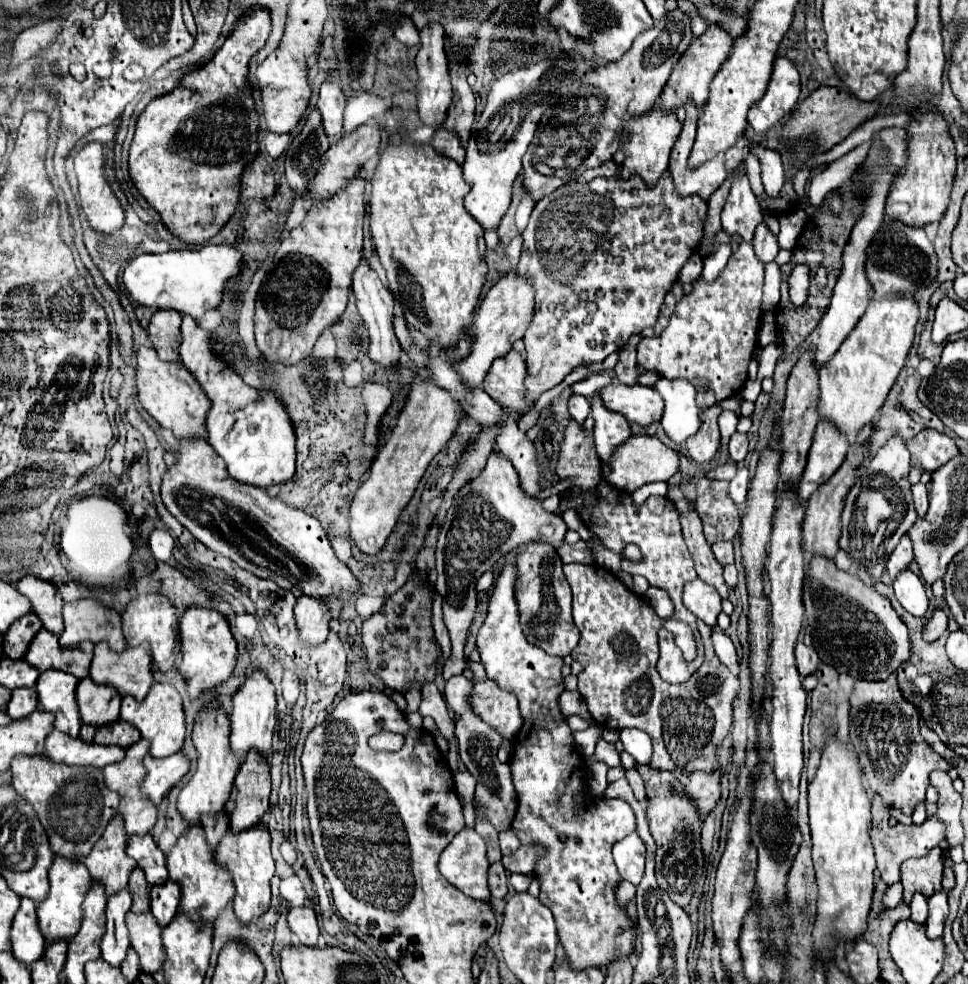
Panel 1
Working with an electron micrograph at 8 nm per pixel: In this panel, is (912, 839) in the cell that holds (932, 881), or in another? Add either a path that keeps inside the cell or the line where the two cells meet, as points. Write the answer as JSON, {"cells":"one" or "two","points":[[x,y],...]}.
{"cells":"two","points":[[901,882],[901,866],[902,863],[904,863],[904,861],[907,861],[911,858],[926,856],[934,847],[939,847]]}

